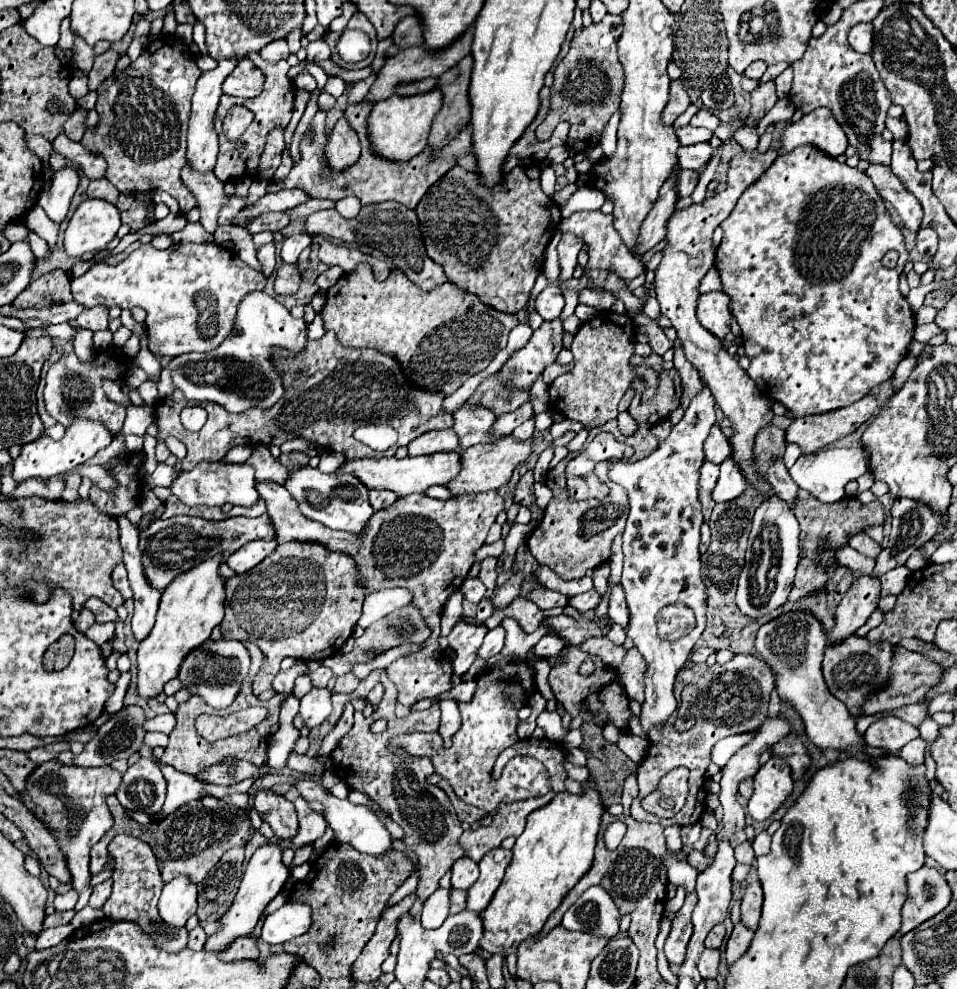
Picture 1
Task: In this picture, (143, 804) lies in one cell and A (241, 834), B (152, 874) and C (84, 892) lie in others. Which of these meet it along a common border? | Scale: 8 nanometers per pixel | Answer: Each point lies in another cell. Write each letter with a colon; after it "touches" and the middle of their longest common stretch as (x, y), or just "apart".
A: touches (118, 802)
B: apart
C: touches (119, 785)

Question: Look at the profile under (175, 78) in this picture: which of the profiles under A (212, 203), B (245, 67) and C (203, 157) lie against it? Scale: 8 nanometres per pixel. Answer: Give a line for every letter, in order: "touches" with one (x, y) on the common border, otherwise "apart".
A: touches (187, 186)
B: apart
C: touches (189, 118)

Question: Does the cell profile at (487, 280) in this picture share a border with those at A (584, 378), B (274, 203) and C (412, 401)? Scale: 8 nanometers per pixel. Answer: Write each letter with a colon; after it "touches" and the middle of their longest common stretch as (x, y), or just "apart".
A: apart
B: apart
C: apart

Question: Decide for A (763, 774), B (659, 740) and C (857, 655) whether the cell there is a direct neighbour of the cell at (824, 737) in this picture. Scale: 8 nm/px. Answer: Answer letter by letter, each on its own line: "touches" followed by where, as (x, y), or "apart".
A: apart
B: touches (769, 668)
C: touches (829, 689)

